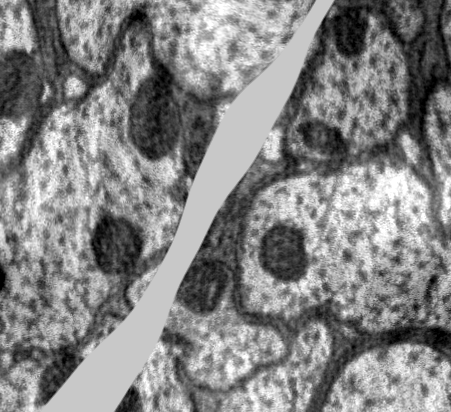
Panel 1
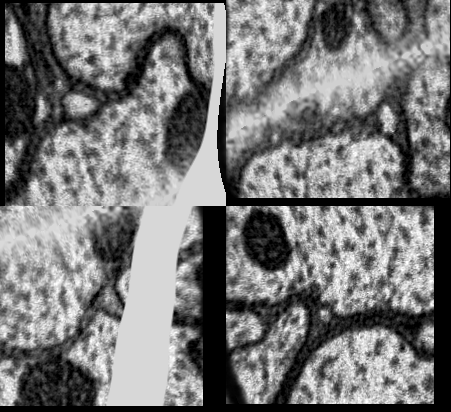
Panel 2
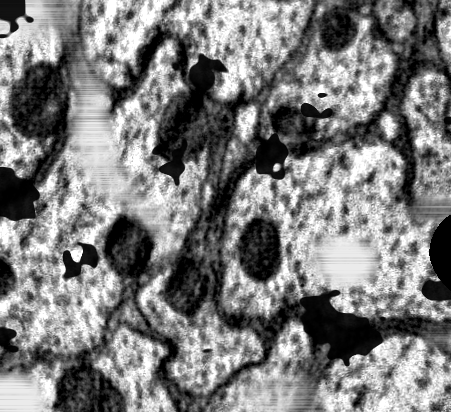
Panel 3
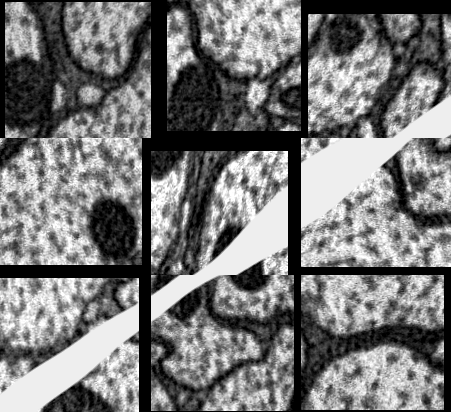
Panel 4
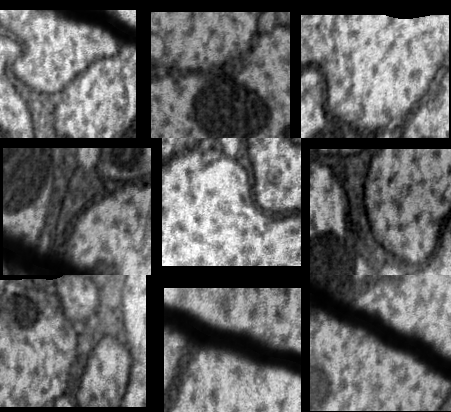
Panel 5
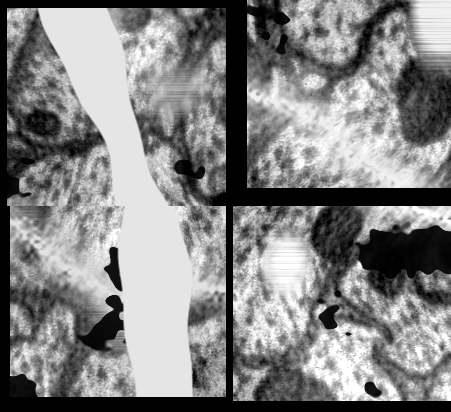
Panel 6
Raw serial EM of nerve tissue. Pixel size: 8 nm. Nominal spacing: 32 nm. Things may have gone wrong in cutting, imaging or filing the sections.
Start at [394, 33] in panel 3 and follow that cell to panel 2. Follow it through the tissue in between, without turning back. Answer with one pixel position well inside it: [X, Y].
[389, 16]

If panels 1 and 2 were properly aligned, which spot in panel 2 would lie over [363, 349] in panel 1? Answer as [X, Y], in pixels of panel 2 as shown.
[335, 335]

